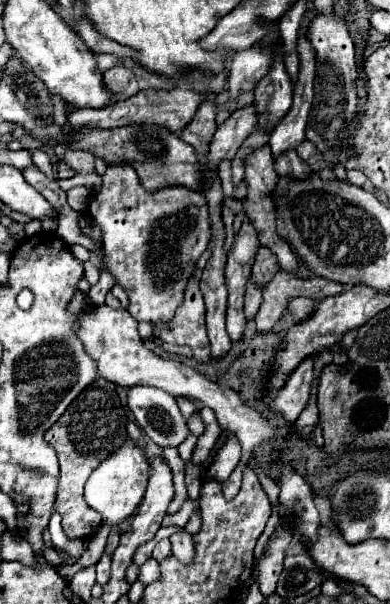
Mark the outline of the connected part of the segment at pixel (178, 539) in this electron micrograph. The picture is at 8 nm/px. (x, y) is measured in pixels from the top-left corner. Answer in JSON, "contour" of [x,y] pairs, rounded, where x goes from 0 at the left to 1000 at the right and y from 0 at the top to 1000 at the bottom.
{"contour":[[[464,874],[459,881],[438,884],[433,894],[438,894],[438,904],[444,904],[444,917],[449,917],[464,930],[490,930],[495,914],[500,914],[500,911],[495,911],[495,897],[490,897],[490,884],[485,884],[474,874]]]}

